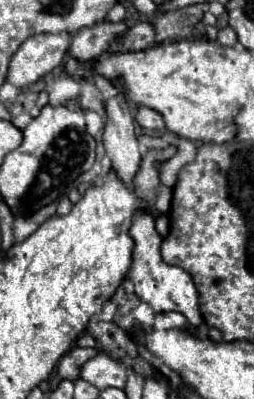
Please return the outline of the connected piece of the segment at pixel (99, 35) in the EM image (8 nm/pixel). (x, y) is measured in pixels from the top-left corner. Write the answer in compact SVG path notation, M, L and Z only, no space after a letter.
M102 22L96 24L94 28L82 28L72 36L68 56L88 62L94 56L106 52L110 44L114 44L114 36L118 36L118 32L122 32L124 36L126 30L128 26L124 22Z

